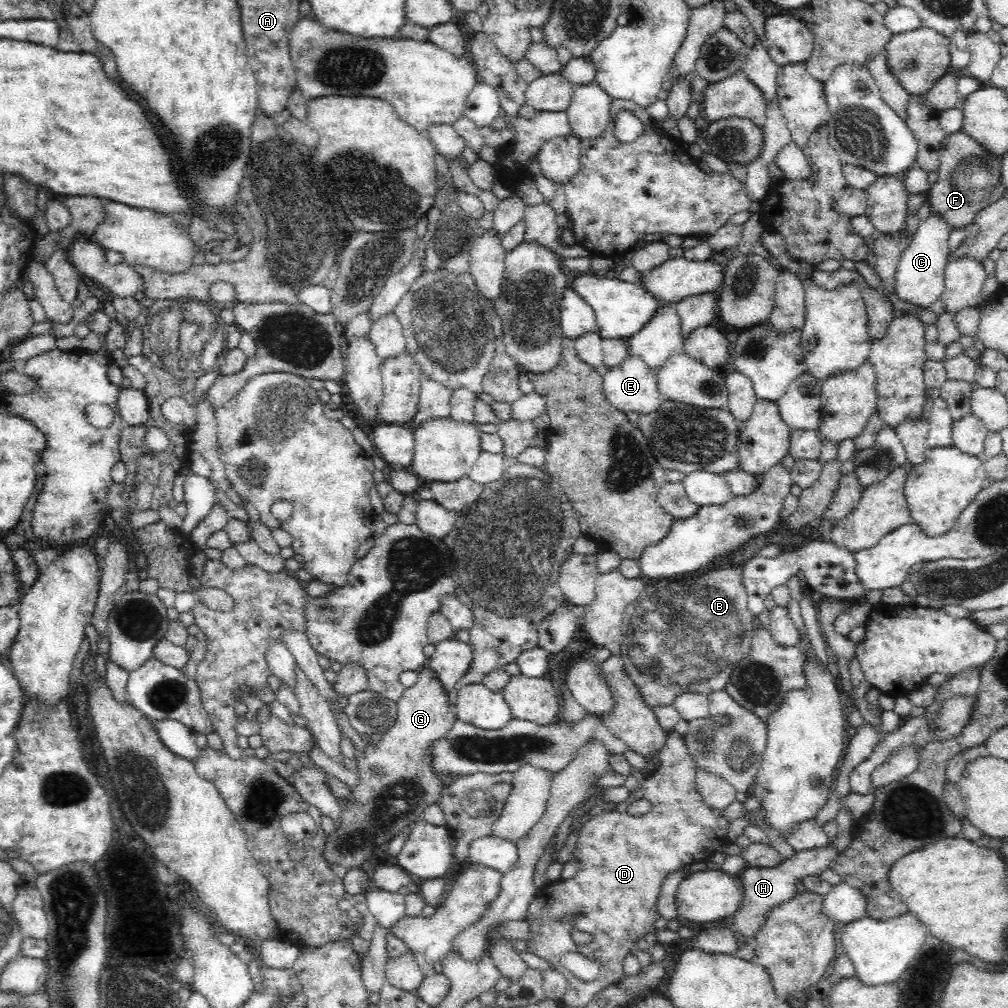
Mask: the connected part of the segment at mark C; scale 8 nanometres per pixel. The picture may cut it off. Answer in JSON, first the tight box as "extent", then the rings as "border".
{"extent":[891,215,950,308],"border":[[[930,215],[924,222],[920,222],[912,240],[901,252],[899,263],[891,288],[902,304],[910,304],[916,308],[930,308],[936,300],[941,299],[943,291],[943,268],[950,252],[946,239],[950,230],[934,215]]]}

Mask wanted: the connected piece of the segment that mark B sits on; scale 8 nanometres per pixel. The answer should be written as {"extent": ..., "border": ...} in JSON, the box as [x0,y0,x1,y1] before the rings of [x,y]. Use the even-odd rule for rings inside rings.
{"extent":[620,567,756,708],"border":[[[730,567],[730,568],[719,568],[712,569],[714,572],[710,574],[704,574],[696,580],[696,588],[690,588],[690,590],[672,590],[672,584],[666,584],[666,580],[658,580],[654,586],[646,586],[646,588],[640,593],[640,596],[636,600],[633,600],[627,606],[625,618],[623,619],[622,636],[620,641],[620,650],[622,662],[623,662],[623,673],[632,681],[632,684],[637,688],[642,702],[648,708],[654,708],[656,706],[670,706],[676,700],[677,696],[686,693],[696,693],[700,695],[710,695],[714,692],[720,692],[725,690],[726,685],[730,682],[730,676],[734,672],[734,668],[738,664],[742,663],[742,660],[750,654],[751,640],[754,638],[756,632],[756,618],[750,615],[750,611],[747,608],[747,596],[741,581],[741,570],[742,567]]]}

